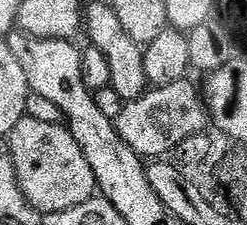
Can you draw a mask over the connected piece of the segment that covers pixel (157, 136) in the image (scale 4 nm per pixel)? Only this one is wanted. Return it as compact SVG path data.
M192 80L155 87L141 98L131 99L127 106L122 114L115 115L116 131L124 137L129 148L145 160L160 160L171 150L179 151L191 138L198 137L210 126L205 95Z

